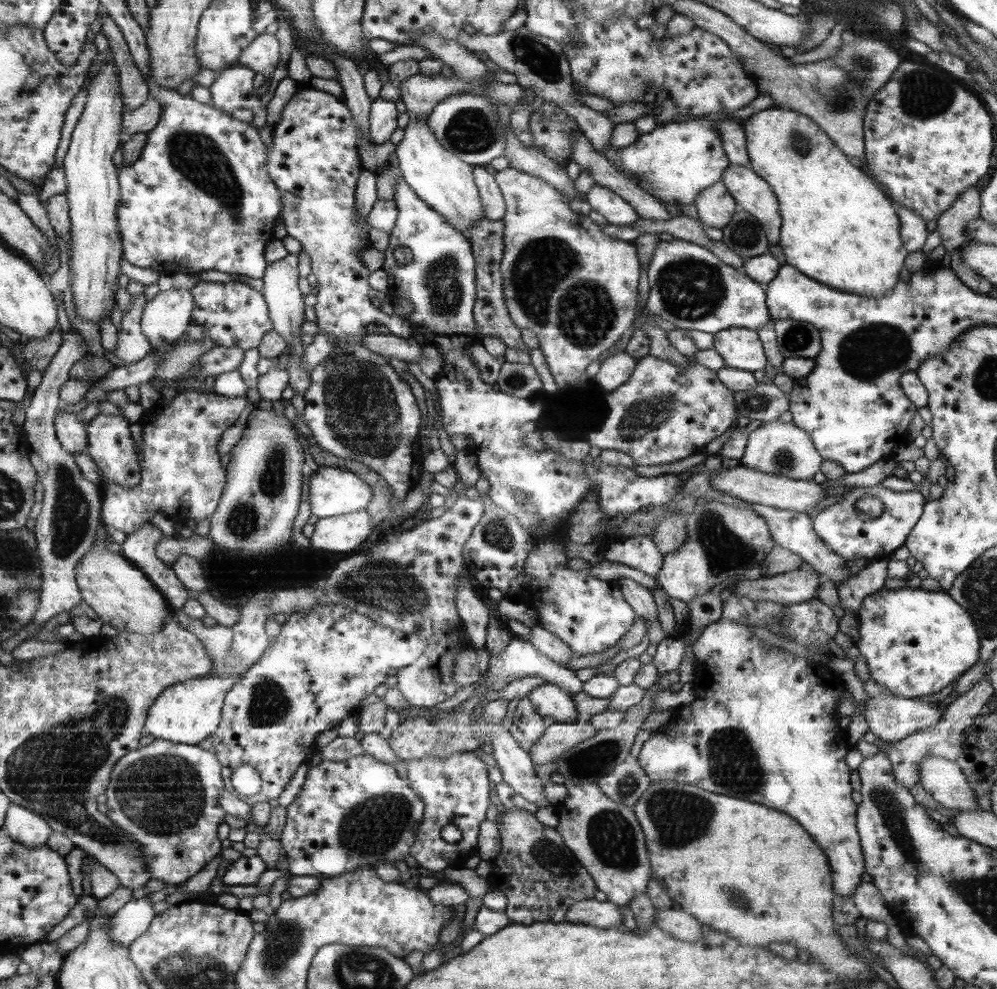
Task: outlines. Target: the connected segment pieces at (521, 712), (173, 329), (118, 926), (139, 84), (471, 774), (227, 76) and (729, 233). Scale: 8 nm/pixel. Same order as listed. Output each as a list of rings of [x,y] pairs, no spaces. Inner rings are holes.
[[[527,696],[518,702],[516,715],[512,722],[513,725],[509,731],[518,746],[526,752],[530,752],[532,746],[543,737],[544,731],[547,729],[543,716],[535,711]]]
[[[191,289],[160,291],[146,303],[141,331],[153,349],[172,345],[185,334],[186,327],[192,322],[194,305]]]
[[[146,897],[134,898],[115,914],[110,931],[112,940],[122,947],[131,947],[148,931],[156,915],[150,900]]]
[[[104,6],[100,11],[102,33],[109,40],[110,50],[114,51],[113,56],[117,60],[117,67],[119,74],[121,74],[121,86],[126,96],[125,105],[128,111],[133,111],[138,108],[138,105],[150,98],[148,85],[135,65],[130,44],[127,42],[119,22],[116,22],[116,19]]]
[[[472,751],[455,752],[446,758],[431,756],[430,758],[412,758],[406,760],[404,778],[409,787],[425,804],[425,820],[419,828],[417,840],[411,848],[411,854],[418,865],[432,872],[442,872],[448,866],[460,866],[468,858],[468,853],[474,851],[478,844],[480,824],[486,820],[488,812],[488,767]],[[446,824],[456,824],[462,832],[462,838],[456,843],[448,843],[440,836],[440,831]]]
[[[235,63],[234,66],[217,73],[215,81],[209,87],[211,104],[224,113],[238,109],[250,109],[254,114],[252,125],[258,131],[267,126],[266,108],[261,109],[260,97],[255,94],[254,76],[256,72],[244,65]]]
[[[739,210],[723,228],[721,240],[744,260],[768,252],[768,234],[757,217]]]

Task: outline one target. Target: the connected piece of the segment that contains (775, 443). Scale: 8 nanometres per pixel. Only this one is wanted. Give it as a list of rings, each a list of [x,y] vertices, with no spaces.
[[[779,421],[763,423],[750,433],[744,456],[739,460],[739,464],[746,468],[803,481],[812,481],[824,463],[824,458],[817,452],[813,439],[808,433],[792,422],[782,424]]]

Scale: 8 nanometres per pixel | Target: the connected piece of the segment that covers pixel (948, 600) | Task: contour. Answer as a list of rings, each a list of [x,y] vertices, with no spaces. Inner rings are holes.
[[[915,587],[887,589],[868,594],[858,610],[859,641],[855,644],[866,659],[871,678],[899,697],[919,698],[936,694],[979,661],[981,633],[972,613],[948,592]]]

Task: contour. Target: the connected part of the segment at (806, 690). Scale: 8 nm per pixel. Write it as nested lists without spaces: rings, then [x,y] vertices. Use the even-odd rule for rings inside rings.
[[[730,594],[728,595],[728,599],[726,602],[723,603],[723,613],[720,619],[712,624],[709,624],[700,635],[700,638],[693,643],[693,652],[696,656],[696,673],[695,673],[695,685],[694,685],[694,700],[691,703],[683,704],[681,708],[679,708],[679,712],[681,714],[681,718],[679,721],[674,722],[674,724],[668,724],[664,730],[657,729],[653,736],[643,742],[641,746],[640,753],[637,757],[638,764],[644,769],[644,772],[648,775],[651,781],[663,781],[669,780],[674,781],[677,783],[684,783],[684,784],[693,784],[698,785],[698,788],[706,788],[706,790],[710,790],[710,792],[716,792],[716,790],[722,790],[722,794],[726,794],[726,796],[738,796],[740,800],[754,800],[756,804],[766,804],[766,800],[770,802],[770,804],[774,804],[774,806],[770,806],[770,808],[778,808],[780,812],[786,812],[788,816],[794,816],[794,820],[798,820],[798,824],[802,824],[802,828],[806,828],[806,832],[810,832],[810,836],[816,836],[814,840],[818,840],[818,846],[822,848],[822,852],[826,852],[826,856],[830,856],[830,864],[834,864],[834,893],[838,897],[850,897],[853,899],[854,893],[856,893],[856,889],[860,887],[860,882],[862,882],[862,874],[864,874],[864,868],[866,868],[865,864],[865,856],[863,855],[863,848],[861,844],[861,837],[859,832],[856,832],[856,806],[854,802],[852,802],[852,786],[850,785],[850,768],[846,766],[846,762],[844,762],[844,756],[846,756],[846,752],[848,752],[848,747],[852,745],[848,742],[848,733],[846,731],[846,726],[842,723],[842,716],[838,712],[838,704],[842,698],[845,697],[846,700],[853,701],[851,696],[849,695],[848,691],[844,687],[844,682],[839,679],[838,675],[836,675],[828,666],[822,664],[821,662],[816,662],[815,660],[809,661],[806,657],[798,657],[787,651],[786,649],[772,646],[764,641],[758,639],[754,633],[750,632],[750,626],[758,626],[758,628],[768,628],[771,630],[775,635],[786,637],[789,640],[789,636],[785,636],[783,632],[781,632],[781,616],[783,612],[781,610],[785,607],[784,604],[778,604],[777,602],[764,602],[763,600],[750,600],[745,596],[740,596],[739,594]]]

